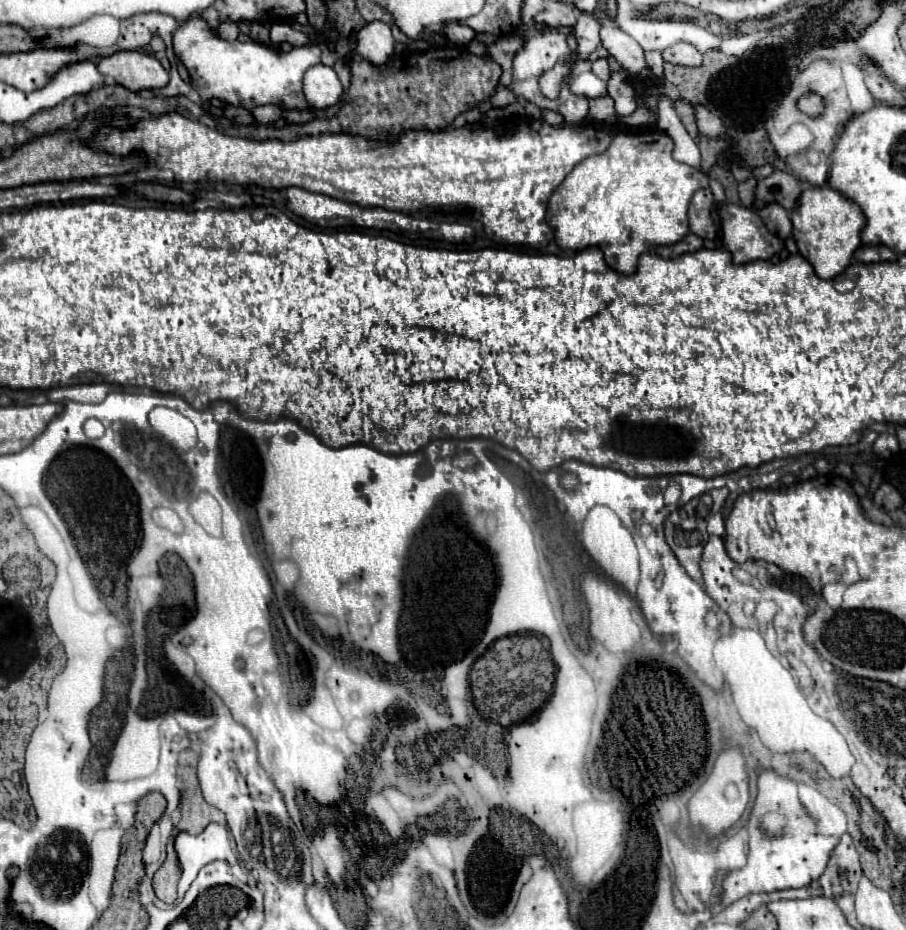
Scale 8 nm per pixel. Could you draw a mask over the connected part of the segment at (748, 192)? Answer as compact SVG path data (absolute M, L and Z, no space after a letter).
M753 175L747 181L739 183L739 197L745 207L751 207L755 203L755 187L757 187L757 179Z

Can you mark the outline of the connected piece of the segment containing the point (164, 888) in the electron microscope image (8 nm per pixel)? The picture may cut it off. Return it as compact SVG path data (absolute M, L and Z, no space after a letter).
M169 841L167 845L167 859L165 863L157 869L157 873L153 875L153 889L157 893L157 897L165 903L175 903L177 899L177 881L181 877L181 867L179 867L179 859L177 853L173 849L173 841Z

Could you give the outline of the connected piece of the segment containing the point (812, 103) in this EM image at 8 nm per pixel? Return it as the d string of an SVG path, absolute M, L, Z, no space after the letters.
M805 95L799 99L799 109L805 111L811 117L817 117L823 113L823 99L819 95Z

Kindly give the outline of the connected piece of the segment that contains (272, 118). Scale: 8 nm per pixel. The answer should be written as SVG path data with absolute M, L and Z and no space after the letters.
M261 105L253 109L253 115L261 125L273 125L281 117L281 113L283 111L277 105Z

